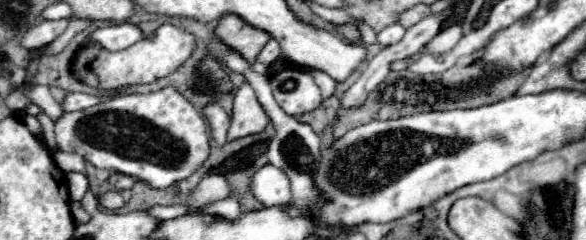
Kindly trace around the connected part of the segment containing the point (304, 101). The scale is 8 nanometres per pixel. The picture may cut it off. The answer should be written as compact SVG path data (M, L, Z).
M284 69L284 71L280 71L272 79L272 93L274 93L274 99L278 101L278 105L282 107L282 111L292 115L292 117L308 113L308 111L312 111L312 105L320 105L322 103L320 89L314 83L314 79L312 79L308 69Z

